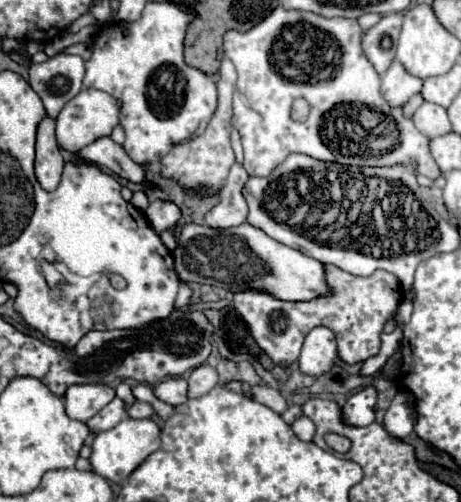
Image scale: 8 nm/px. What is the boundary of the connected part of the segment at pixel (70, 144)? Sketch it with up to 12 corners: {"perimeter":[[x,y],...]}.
{"perimeter":[[83,89],[57,117],[57,143],[75,153],[119,123],[115,99]]}

